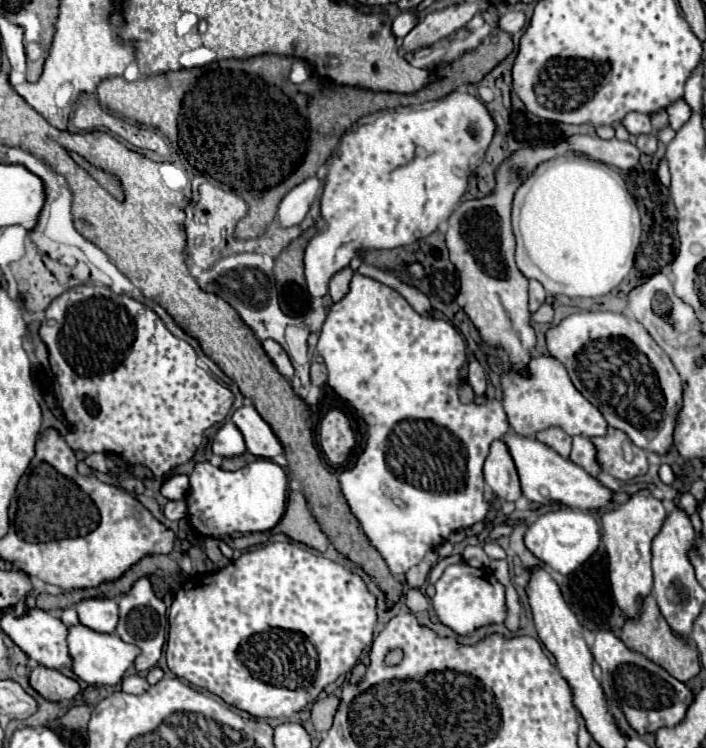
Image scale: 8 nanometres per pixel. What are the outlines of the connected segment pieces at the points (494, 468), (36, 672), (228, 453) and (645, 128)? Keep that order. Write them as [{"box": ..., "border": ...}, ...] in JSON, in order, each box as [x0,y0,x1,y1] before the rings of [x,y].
[{"box":[484,439,522,501],"border":[[[500,439],[490,445],[490,453],[484,463],[484,481],[502,501],[516,501],[522,497],[514,461],[508,453],[508,447]]]},{"box":[30,665,80,701],"border":[[[38,665],[32,669],[30,687],[48,701],[72,699],[80,691],[80,685],[76,679],[70,679],[70,677],[62,675],[60,671],[48,669],[44,665]]]},{"box":[212,419,246,457],"border":[[[230,419],[216,433],[214,443],[212,443],[212,451],[220,457],[240,457],[240,455],[246,453],[244,437],[242,437],[240,429]]]},{"box":[622,113,652,135],"border":[[[628,113],[622,121],[626,131],[630,135],[640,135],[640,133],[652,133],[652,123],[650,117],[644,113]]]}]

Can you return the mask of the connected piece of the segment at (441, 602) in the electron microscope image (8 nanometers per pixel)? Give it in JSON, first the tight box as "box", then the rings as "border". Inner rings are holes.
{"box":[432,565,506,635],"border":[[[460,565],[446,567],[444,575],[436,583],[436,595],[432,597],[432,607],[438,615],[438,619],[454,629],[458,635],[468,635],[476,627],[488,625],[488,623],[502,623],[506,619],[506,601],[504,601],[504,587],[498,583],[498,579],[486,569],[476,571],[474,577],[462,575]]]}

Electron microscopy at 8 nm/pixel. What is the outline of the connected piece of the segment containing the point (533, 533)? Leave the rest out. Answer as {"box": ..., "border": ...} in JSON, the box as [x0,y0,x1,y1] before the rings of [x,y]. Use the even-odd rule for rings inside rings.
{"box":[524,507,600,575],"border":[[[564,507],[560,511],[546,513],[538,517],[526,531],[524,535],[526,547],[550,569],[568,575],[574,569],[578,569],[600,545],[600,533],[598,533],[598,521],[586,513],[586,511],[576,511],[570,507]]]}

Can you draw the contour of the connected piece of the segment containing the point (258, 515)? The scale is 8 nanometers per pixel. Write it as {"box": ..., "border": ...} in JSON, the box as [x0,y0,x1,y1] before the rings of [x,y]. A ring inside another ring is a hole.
{"box":[188,459,288,537],"border":[[[258,459],[240,471],[222,471],[210,463],[198,463],[189,476],[189,486],[188,519],[194,529],[210,537],[270,531],[280,521],[286,507],[288,479],[284,469],[274,461]]]}

